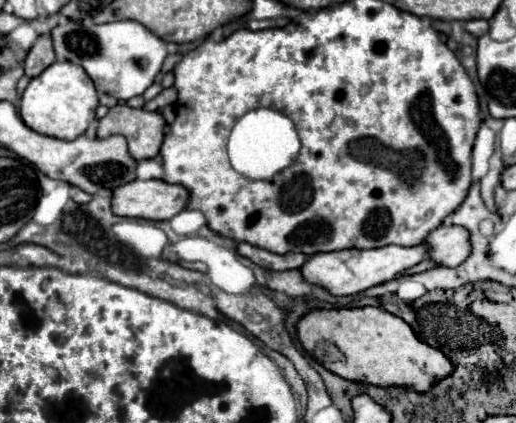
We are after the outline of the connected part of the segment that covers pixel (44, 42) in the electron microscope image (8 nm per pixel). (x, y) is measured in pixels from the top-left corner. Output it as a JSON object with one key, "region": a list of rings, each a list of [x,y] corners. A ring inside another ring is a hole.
{"region":[[[39,35],[33,49],[29,51],[29,55],[25,59],[25,65],[23,65],[25,75],[29,79],[39,77],[39,73],[43,73],[53,61],[55,61],[55,53],[51,47],[51,39],[47,35]]]}

